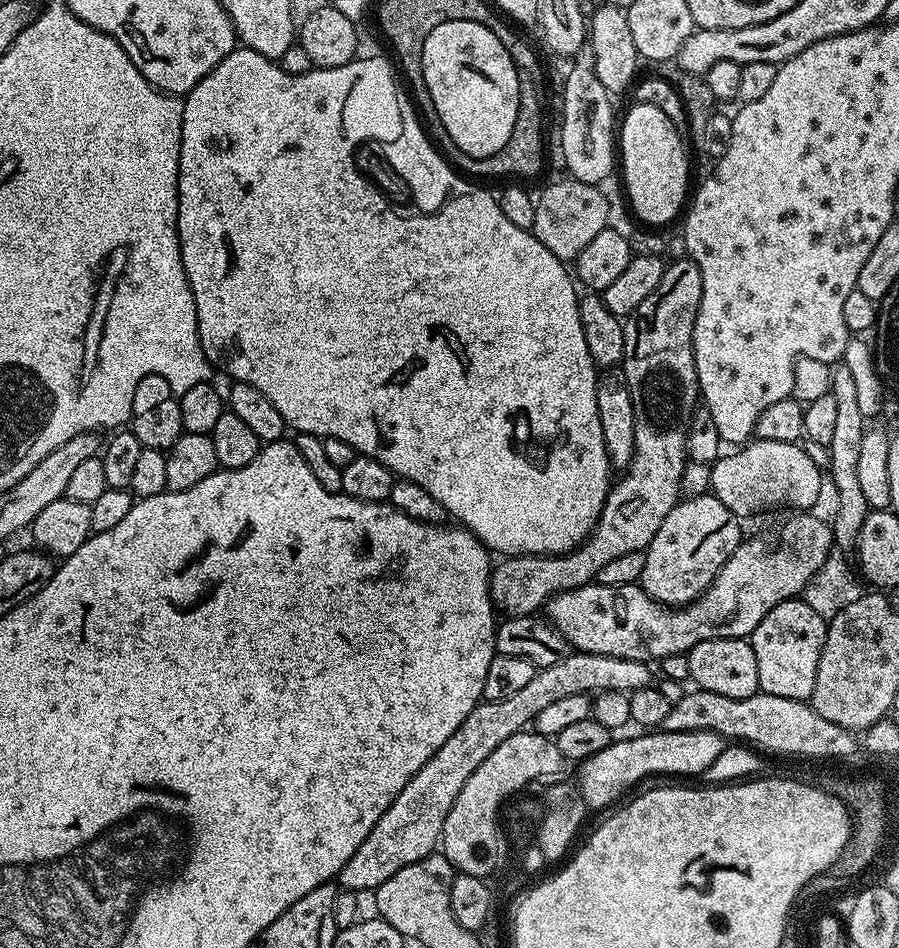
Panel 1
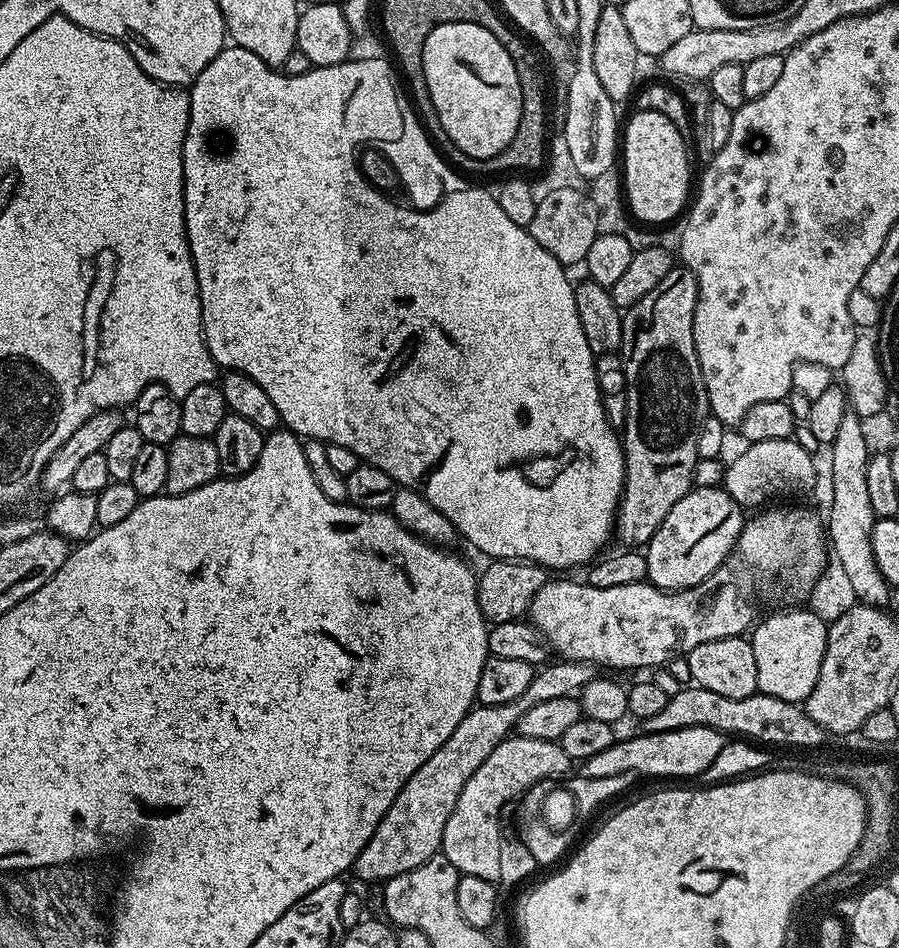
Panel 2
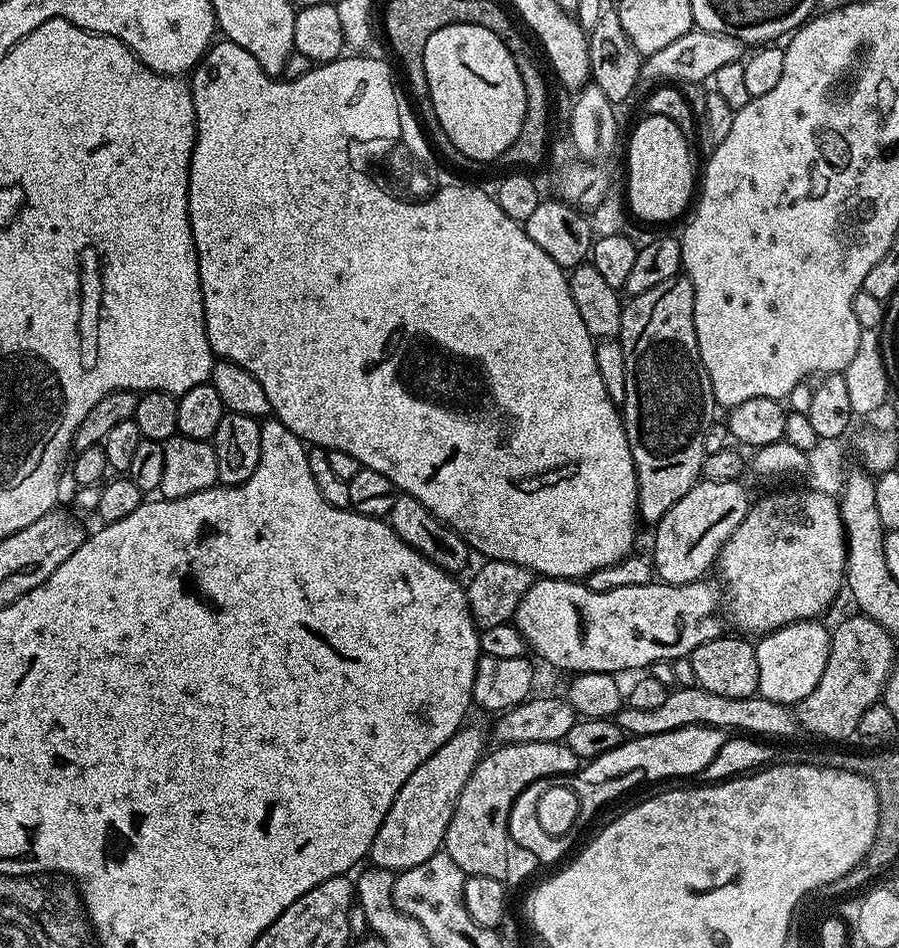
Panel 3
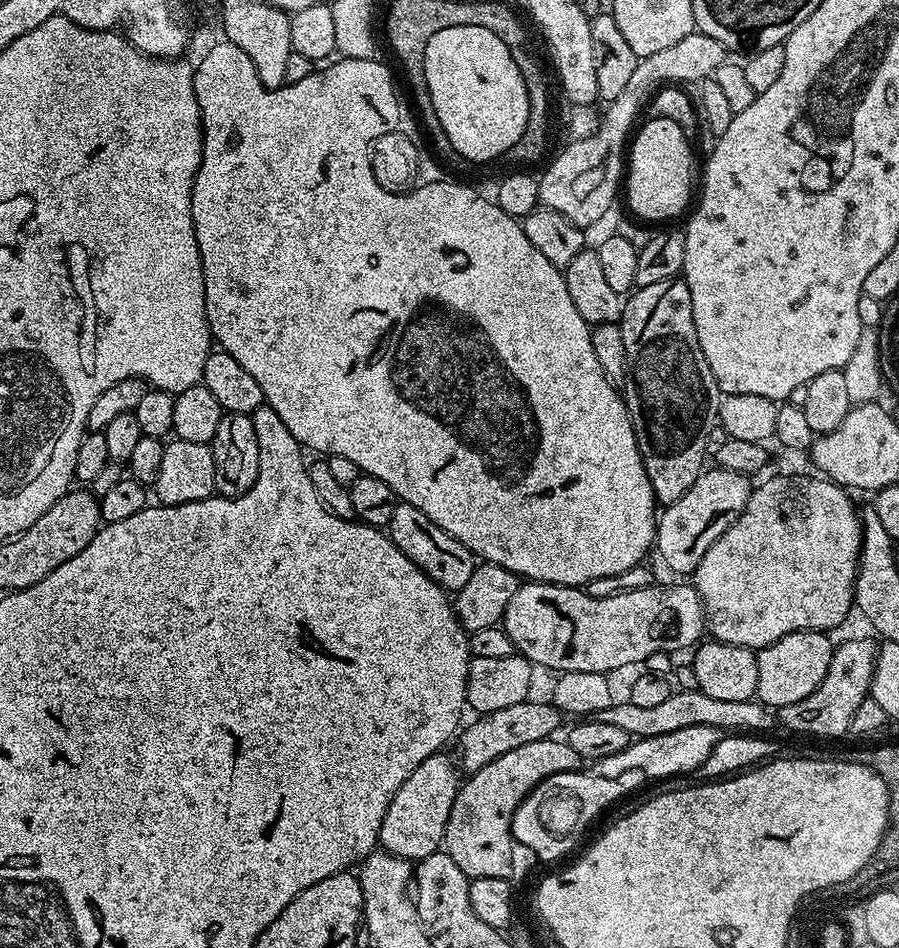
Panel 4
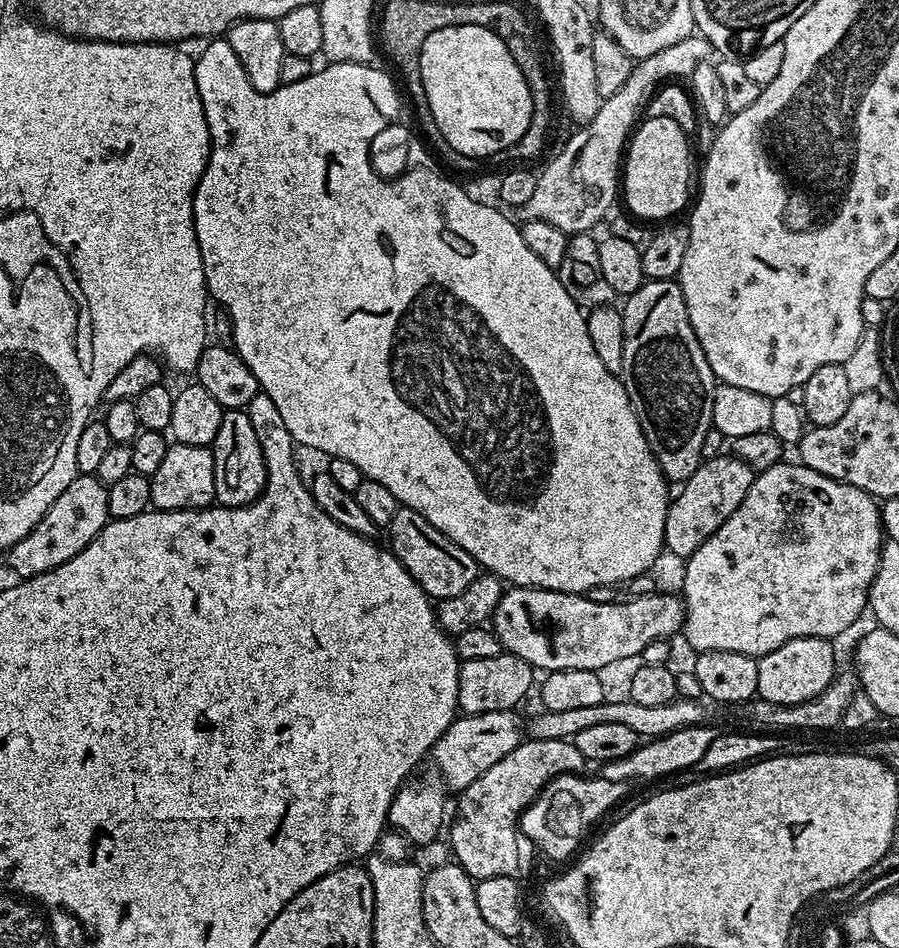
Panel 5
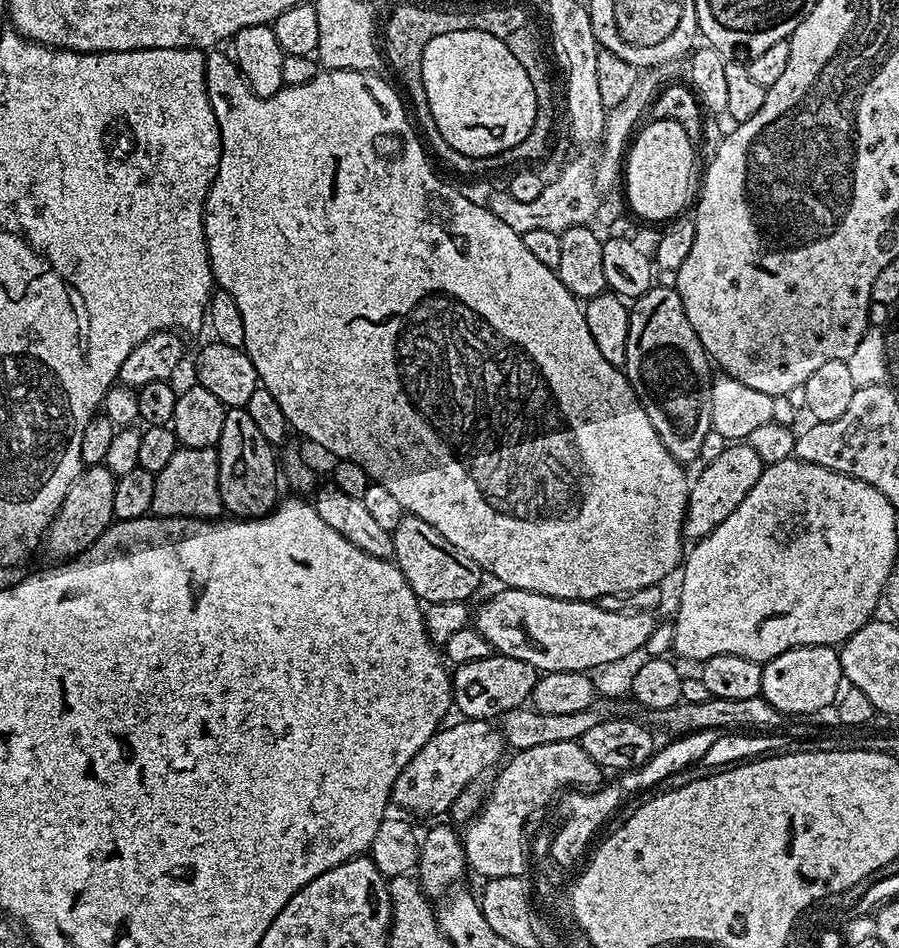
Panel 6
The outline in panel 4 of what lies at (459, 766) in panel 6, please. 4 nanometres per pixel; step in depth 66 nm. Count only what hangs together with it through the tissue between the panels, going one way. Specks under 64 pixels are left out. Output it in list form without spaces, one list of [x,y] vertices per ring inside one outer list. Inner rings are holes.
[[[529,698],[518,702],[518,706],[506,706],[503,710],[494,710],[493,712],[485,712],[472,725],[465,727],[459,733],[460,748],[464,751],[464,764],[462,760],[462,768],[465,773],[471,774],[482,770],[482,766],[486,766],[490,762],[494,762],[494,758],[498,758],[502,754],[510,754],[510,750],[518,750],[518,746],[526,746],[526,742],[538,742],[539,740],[547,740],[555,737],[556,732],[560,728],[560,720],[562,721],[562,713],[550,702],[544,704],[535,698]]]

